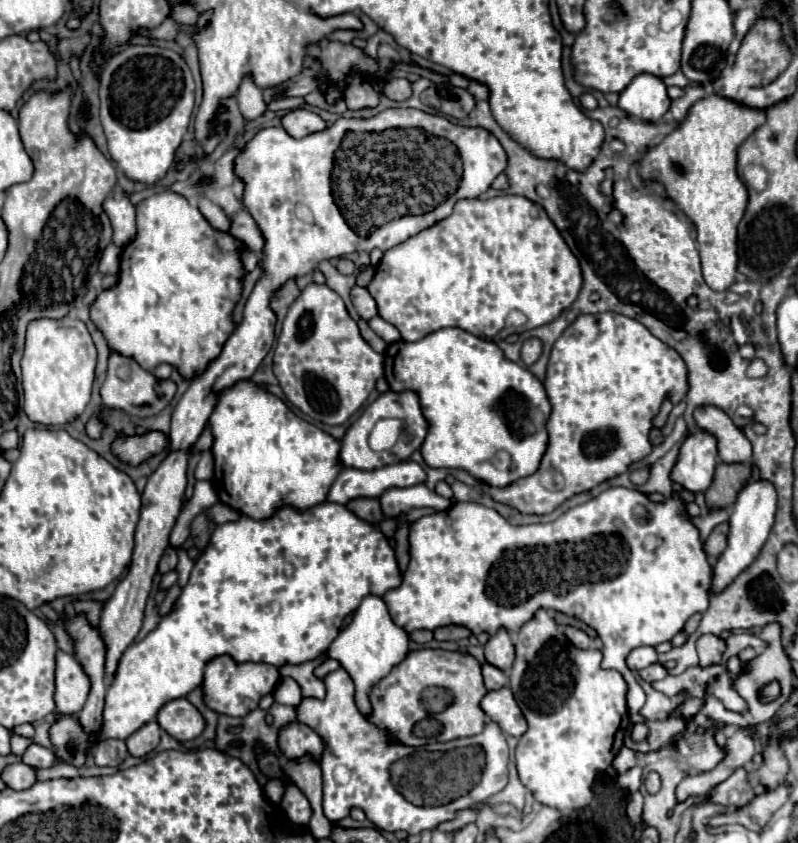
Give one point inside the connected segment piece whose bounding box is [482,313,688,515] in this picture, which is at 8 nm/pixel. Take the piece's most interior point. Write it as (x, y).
(607, 376)

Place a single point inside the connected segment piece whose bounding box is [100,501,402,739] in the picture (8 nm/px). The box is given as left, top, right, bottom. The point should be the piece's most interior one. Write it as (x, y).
(276, 591)

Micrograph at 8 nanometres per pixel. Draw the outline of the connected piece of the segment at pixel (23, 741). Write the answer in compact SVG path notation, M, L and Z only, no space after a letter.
M12 735L12 755L22 755L30 743L32 743L32 739L30 739L30 737Z

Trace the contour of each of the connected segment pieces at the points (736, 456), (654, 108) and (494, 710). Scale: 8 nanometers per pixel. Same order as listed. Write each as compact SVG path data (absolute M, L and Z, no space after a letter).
M698 407L694 411L696 427L714 435L718 443L718 457L724 463L744 463L752 457L752 445L732 419L716 407Z
M642 73L622 93L618 107L642 121L658 121L670 107L662 79Z
M510 687L488 691L486 697L482 699L482 709L508 735L522 737L528 729L528 723L522 715L518 703L514 701L514 695L512 695Z

